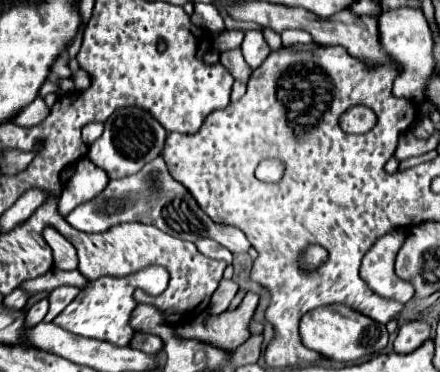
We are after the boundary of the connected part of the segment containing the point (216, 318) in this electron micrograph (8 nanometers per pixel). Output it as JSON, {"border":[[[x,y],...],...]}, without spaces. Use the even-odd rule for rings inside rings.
{"border":[[[245,293],[241,305],[235,311],[225,311],[221,315],[201,313],[199,317],[175,327],[179,339],[195,339],[209,343],[217,349],[233,353],[241,343],[249,339],[249,321],[259,303],[259,295]]]}

